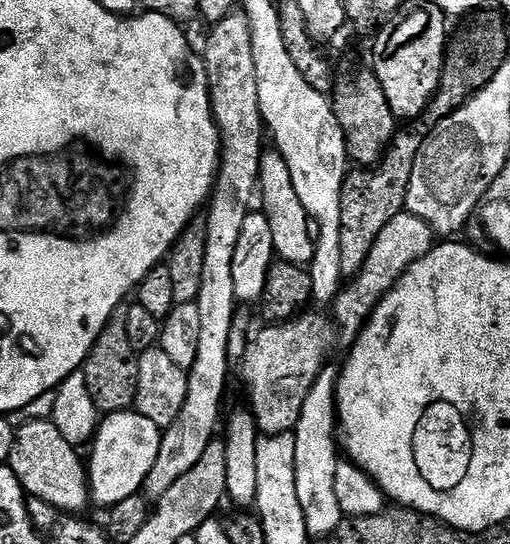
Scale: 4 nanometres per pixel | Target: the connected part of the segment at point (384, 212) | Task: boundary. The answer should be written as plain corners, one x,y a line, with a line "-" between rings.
400,130
391,140
391,146
378,164
370,169
355,169
343,182
341,197
341,269
344,276
354,277
363,267
363,260
369,257
381,229
405,210
407,190
413,177
413,165
421,149
424,136
415,131

